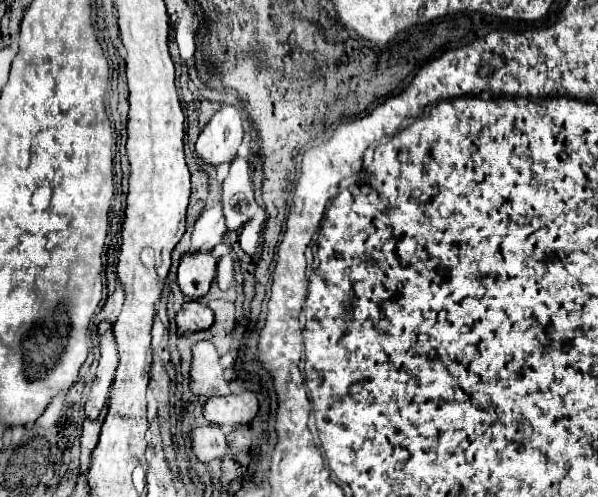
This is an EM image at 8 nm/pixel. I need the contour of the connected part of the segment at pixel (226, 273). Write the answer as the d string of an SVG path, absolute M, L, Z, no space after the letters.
M223 256L217 262L217 274L215 274L215 282L221 290L229 288L229 282L233 280L233 258L231 256Z

